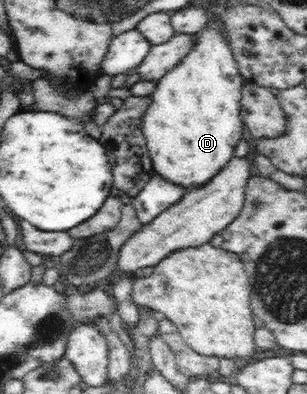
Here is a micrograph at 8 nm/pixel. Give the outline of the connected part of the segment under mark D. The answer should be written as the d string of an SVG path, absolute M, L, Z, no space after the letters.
M211 29L195 33L191 53L175 69L158 79L156 90L150 95L151 103L142 117L142 132L146 139L151 174L171 185L191 191L207 185L235 155L235 146L243 137L244 121L241 115L241 74L237 62L231 57L231 49L225 47L225 35Z

